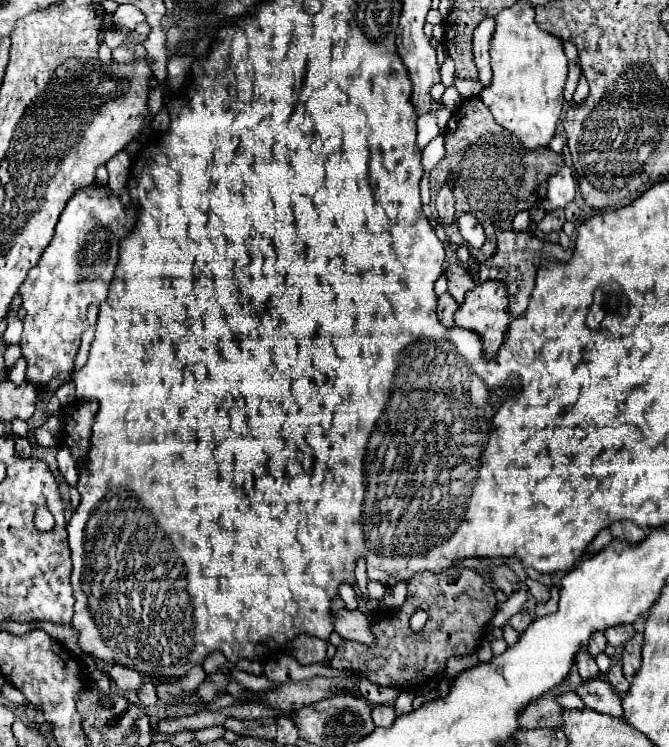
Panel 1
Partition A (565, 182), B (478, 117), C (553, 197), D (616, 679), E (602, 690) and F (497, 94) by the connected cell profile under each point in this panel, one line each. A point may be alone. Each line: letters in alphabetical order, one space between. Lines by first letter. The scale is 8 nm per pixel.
A C
B
D
E
F

